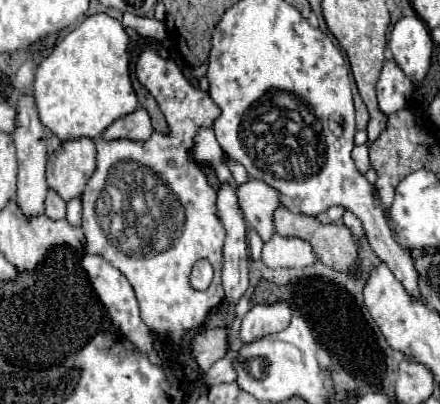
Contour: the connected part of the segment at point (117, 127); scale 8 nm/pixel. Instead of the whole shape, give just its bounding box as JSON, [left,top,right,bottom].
[101,107,153,141]

